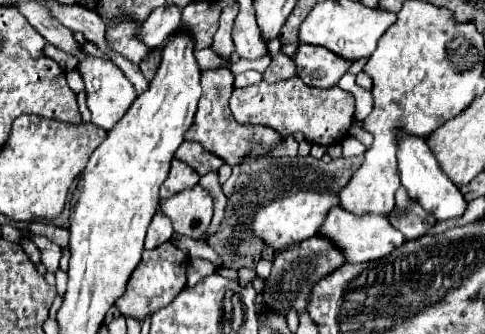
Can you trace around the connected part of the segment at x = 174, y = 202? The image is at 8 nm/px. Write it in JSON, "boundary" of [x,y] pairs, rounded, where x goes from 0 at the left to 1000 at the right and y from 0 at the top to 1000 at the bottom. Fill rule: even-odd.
{"boundary":[[[400,554],[346,596],[334,596],[330,632],[355,656],[367,704],[412,716],[425,704],[437,662],[437,590],[412,554]]]}

